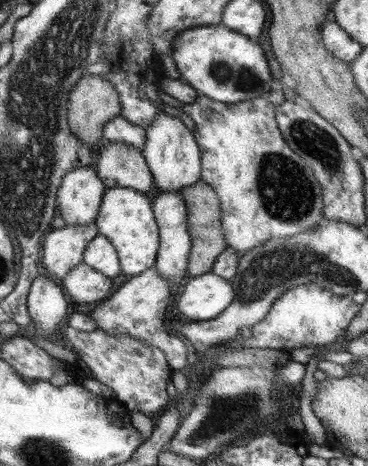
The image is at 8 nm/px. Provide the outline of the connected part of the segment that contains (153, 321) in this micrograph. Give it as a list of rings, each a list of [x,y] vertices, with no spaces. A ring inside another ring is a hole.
[[[153,267],[125,281],[109,299],[94,305],[95,309],[88,314],[95,320],[97,327],[109,335],[130,335],[133,339],[161,349],[174,371],[187,365],[187,345],[185,339],[166,330],[165,323],[169,317],[167,309],[170,301],[171,284],[167,279],[162,279]]]

